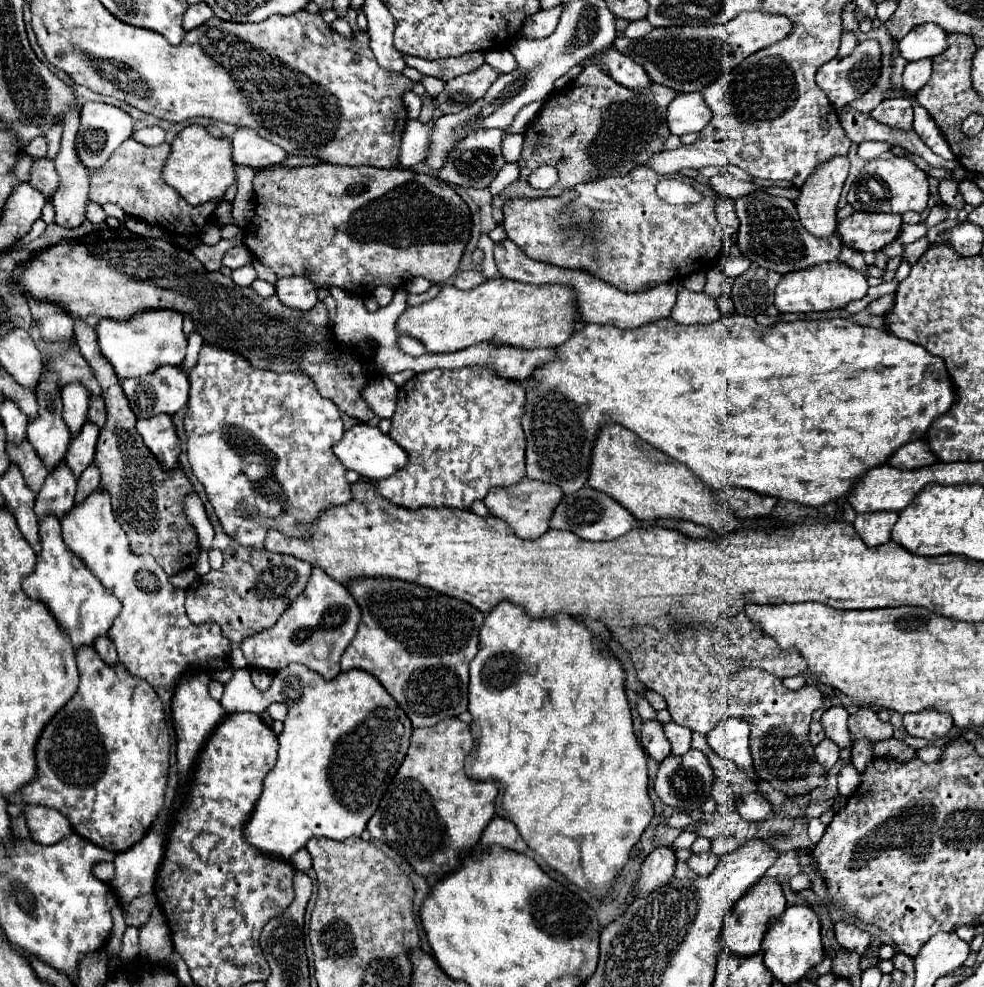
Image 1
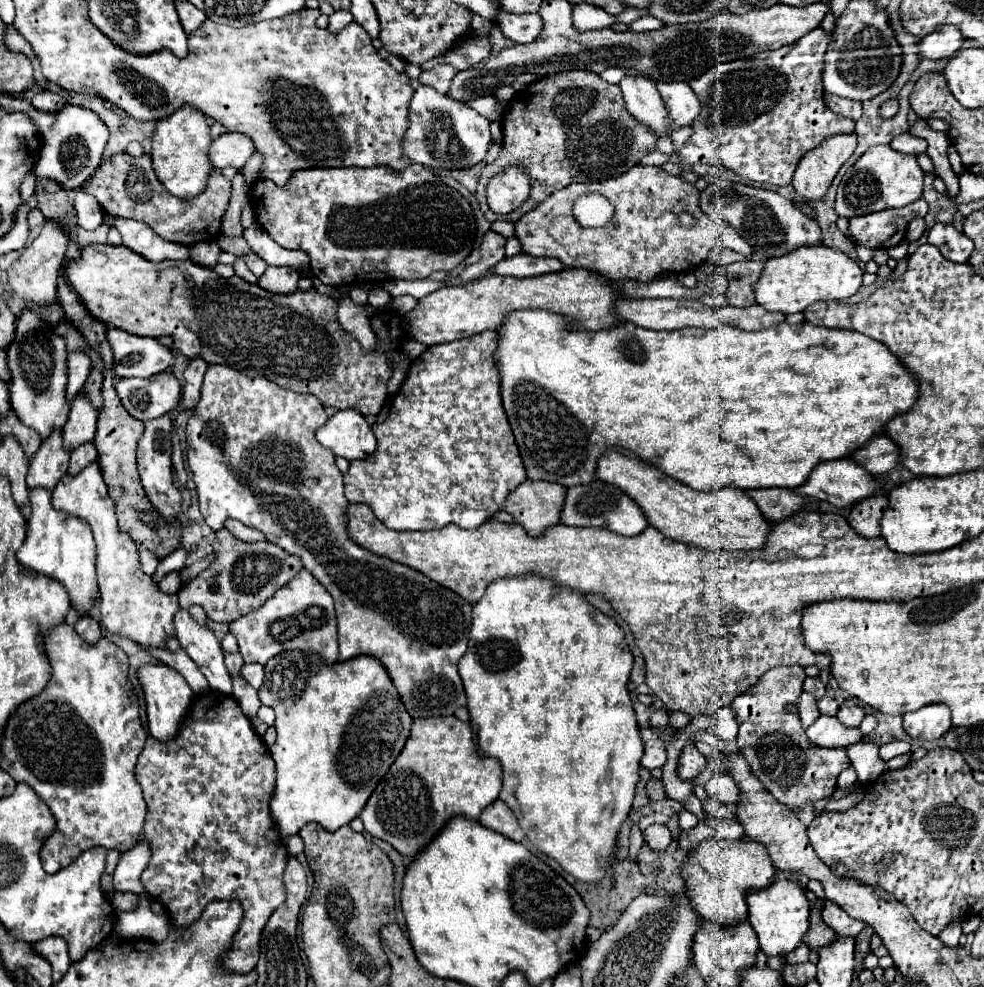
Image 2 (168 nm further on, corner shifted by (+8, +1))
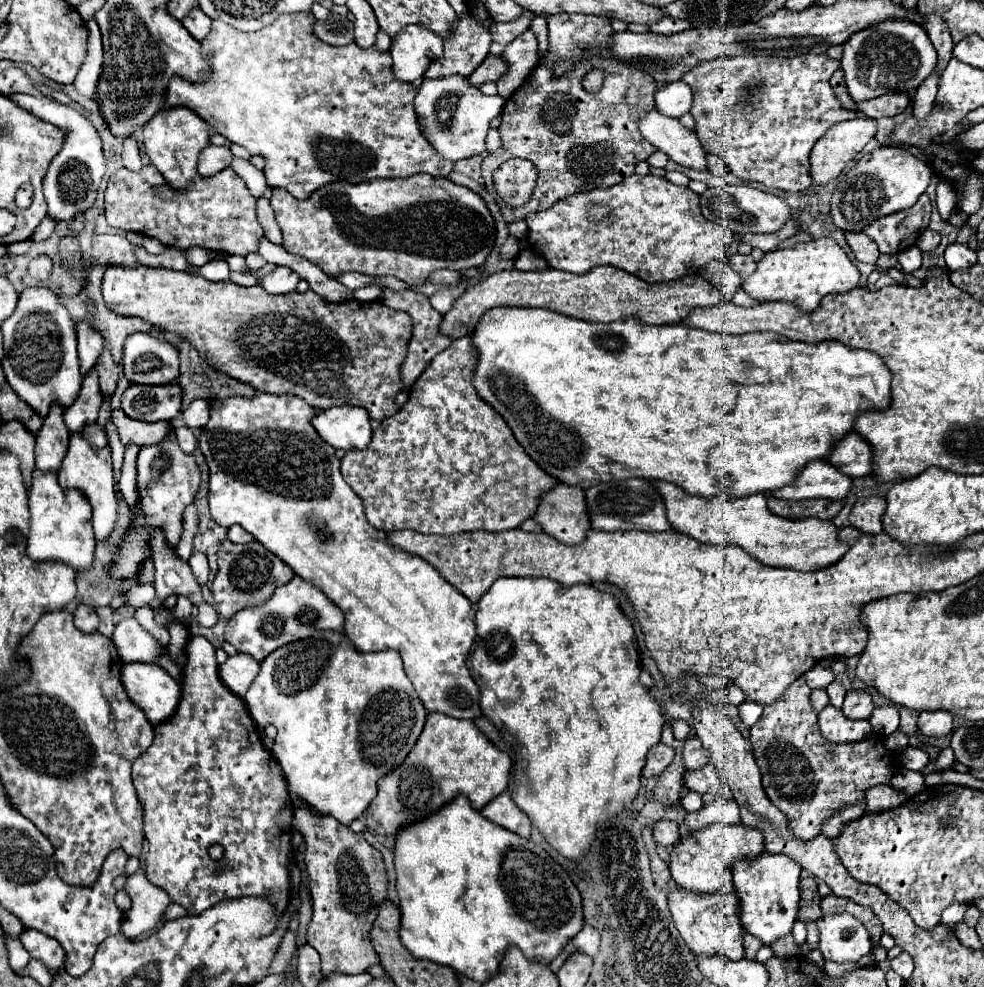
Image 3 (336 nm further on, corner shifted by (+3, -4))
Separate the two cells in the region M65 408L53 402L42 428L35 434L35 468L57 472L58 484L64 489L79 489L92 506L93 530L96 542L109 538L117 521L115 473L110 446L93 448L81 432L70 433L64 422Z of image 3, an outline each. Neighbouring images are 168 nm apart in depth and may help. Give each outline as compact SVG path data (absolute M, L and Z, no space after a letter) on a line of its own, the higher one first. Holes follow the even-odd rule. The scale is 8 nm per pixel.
M53 402L42 428L35 434L35 468L41 471L58 472L69 445L70 432L64 422L65 408Z
M81 432L70 433L69 445L62 465L57 472L58 484L64 489L79 489L92 506L93 530L96 542L109 538L117 521L115 473L113 472L112 450L110 446L93 448Z

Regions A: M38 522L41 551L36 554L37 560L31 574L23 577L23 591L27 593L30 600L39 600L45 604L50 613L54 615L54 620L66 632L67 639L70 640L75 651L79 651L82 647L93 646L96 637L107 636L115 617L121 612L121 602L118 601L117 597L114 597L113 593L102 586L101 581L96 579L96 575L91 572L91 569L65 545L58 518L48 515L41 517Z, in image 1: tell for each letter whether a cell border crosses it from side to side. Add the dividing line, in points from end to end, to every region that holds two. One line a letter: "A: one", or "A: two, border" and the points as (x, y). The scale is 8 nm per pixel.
A: one

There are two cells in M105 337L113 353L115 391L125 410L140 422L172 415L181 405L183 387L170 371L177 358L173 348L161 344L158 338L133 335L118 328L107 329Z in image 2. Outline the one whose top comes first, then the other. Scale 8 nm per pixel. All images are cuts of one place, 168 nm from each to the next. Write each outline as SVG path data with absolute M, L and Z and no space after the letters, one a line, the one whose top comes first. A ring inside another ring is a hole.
M118 328L107 329L105 337L113 353L117 379L150 378L170 370L177 358L173 348L161 344L158 338L133 335Z
M170 370L150 378L115 379L114 386L125 410L140 422L172 415L181 405L183 385Z

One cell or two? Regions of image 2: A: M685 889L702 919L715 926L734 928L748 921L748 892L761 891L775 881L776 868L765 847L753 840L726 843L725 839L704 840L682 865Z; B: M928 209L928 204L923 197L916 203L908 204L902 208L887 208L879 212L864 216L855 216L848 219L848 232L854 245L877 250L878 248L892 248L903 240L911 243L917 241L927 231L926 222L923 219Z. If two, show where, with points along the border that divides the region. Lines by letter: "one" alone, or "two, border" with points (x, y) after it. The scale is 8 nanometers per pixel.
A: one
B: two, border (922, 217), (915, 216), (907, 224), (906, 239)

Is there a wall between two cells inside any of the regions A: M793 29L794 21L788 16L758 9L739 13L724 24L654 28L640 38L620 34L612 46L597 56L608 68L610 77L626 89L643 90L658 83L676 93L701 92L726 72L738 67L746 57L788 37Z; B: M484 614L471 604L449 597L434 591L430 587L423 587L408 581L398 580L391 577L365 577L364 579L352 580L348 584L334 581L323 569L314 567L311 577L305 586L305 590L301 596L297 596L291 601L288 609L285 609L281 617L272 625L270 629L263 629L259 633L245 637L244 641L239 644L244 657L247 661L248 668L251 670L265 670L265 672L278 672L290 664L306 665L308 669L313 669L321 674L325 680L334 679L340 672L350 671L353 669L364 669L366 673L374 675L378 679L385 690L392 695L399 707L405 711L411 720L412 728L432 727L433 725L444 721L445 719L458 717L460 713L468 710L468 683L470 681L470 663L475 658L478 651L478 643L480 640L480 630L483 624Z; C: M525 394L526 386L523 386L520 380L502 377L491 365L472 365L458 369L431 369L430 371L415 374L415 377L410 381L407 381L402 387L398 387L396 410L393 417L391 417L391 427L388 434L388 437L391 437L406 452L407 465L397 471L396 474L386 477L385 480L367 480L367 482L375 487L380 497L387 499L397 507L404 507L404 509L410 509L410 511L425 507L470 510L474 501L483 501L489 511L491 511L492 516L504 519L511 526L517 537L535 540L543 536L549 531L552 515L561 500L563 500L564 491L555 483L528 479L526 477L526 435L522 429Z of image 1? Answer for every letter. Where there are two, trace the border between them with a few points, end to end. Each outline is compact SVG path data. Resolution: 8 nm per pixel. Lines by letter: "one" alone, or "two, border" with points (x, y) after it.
A: two, border (611, 46), (632, 58), (644, 70), (652, 82)
B: two, border (345, 584), (360, 610), (360, 620), (340, 656), (341, 671)
C: two, border (525, 477), (508, 486), (494, 487), (483, 500)

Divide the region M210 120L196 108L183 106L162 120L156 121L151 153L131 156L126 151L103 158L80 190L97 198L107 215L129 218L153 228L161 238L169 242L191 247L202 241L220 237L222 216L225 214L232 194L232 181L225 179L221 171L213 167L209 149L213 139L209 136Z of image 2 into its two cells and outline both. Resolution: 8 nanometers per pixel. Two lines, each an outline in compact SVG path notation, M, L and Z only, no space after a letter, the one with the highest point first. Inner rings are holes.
M183 106L162 120L156 121L151 151L152 168L169 195L180 200L200 196L208 186L215 167L209 158L213 139L209 136L210 120L196 108Z
M124 151L103 158L101 165L95 169L93 176L84 182L80 190L97 198L107 215L141 222L153 228L161 238L191 247L202 241L216 240L220 237L222 216L232 194L232 181L225 179L221 171L215 169L209 178L208 186L200 196L192 200L180 200L169 195L157 179L150 153L136 157Z

